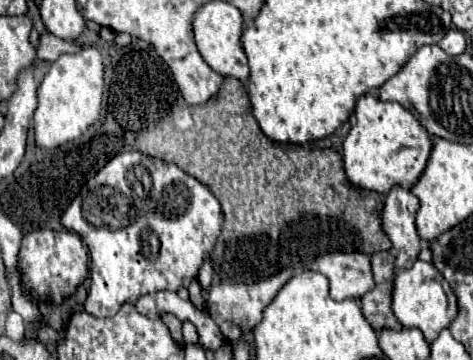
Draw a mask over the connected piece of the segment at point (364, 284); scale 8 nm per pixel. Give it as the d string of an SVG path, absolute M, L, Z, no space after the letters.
M362 252L324 254L310 262L308 268L324 274L330 280L330 296L334 300L358 300L374 288L370 258Z

